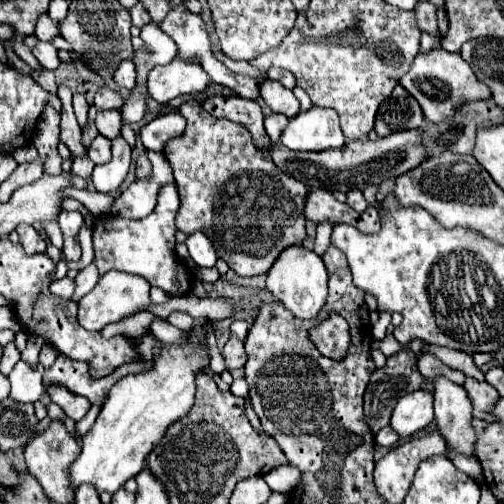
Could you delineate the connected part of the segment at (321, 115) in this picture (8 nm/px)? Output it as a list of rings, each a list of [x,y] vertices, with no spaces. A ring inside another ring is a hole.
[[[313,107],[289,121],[281,143],[293,151],[321,151],[343,147],[345,137],[339,127],[339,115],[333,109]]]

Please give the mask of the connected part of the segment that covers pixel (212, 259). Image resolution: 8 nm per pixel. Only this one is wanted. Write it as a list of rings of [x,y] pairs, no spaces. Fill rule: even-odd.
[[[193,233],[187,237],[187,249],[189,249],[191,259],[199,267],[213,267],[217,263],[217,255],[211,241],[201,233]]]

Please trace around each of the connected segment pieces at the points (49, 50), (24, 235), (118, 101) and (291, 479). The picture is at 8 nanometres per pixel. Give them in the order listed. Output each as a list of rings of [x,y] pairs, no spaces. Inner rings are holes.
[[[37,43],[37,49],[33,49],[33,53],[35,53],[35,57],[37,57],[37,61],[45,67],[45,69],[57,69],[59,67],[59,51],[51,45],[51,43]]]
[[[21,223],[17,227],[17,233],[19,233],[19,241],[21,245],[25,247],[25,253],[27,255],[33,255],[33,253],[45,253],[45,241],[43,237],[37,233],[37,229],[33,225],[25,225]]]
[[[103,87],[97,91],[93,105],[97,109],[119,109],[123,105],[123,97],[119,91],[113,91],[109,87]]]
[[[281,465],[281,467],[273,469],[271,473],[263,475],[263,479],[271,487],[271,491],[289,493],[301,481],[301,471],[297,467],[291,467],[291,465]]]

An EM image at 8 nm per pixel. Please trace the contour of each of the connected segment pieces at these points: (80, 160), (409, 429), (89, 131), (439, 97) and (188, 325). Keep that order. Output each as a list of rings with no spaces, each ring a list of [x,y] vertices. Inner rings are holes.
[[[83,155],[83,157],[73,157],[73,173],[75,173],[75,175],[83,175],[85,179],[89,179],[89,175],[93,173],[93,167],[95,167],[95,163],[89,161],[87,155]]]
[[[419,389],[403,395],[391,415],[391,427],[405,439],[433,421],[433,393]]]
[[[93,105],[89,107],[89,123],[83,127],[83,147],[85,147],[85,153],[87,153],[87,149],[89,149],[89,145],[91,145],[91,141],[97,137],[97,127],[95,127],[95,109],[93,109]]]
[[[433,47],[427,53],[419,53],[409,73],[401,77],[401,85],[421,103],[425,119],[433,123],[453,117],[461,103],[491,97],[491,89],[475,77],[473,69],[463,61],[463,57],[459,53],[449,53],[443,47]]]
[[[174,311],[166,319],[173,326],[191,333],[194,319],[186,312]]]

